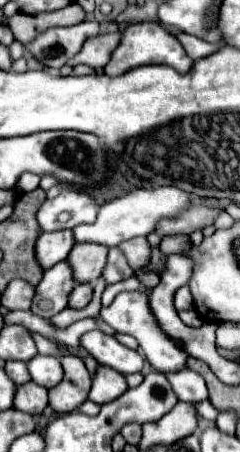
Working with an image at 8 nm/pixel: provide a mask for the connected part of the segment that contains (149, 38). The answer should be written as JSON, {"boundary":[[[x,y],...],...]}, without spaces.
{"boundary":[[[132,23],[124,29],[122,41],[114,49],[110,63],[104,67],[104,73],[110,77],[116,77],[116,75],[124,75],[136,67],[142,67],[142,65],[170,65],[178,73],[188,73],[188,69],[192,69],[194,61],[186,55],[180,41],[174,35],[166,33],[158,23]]]}

